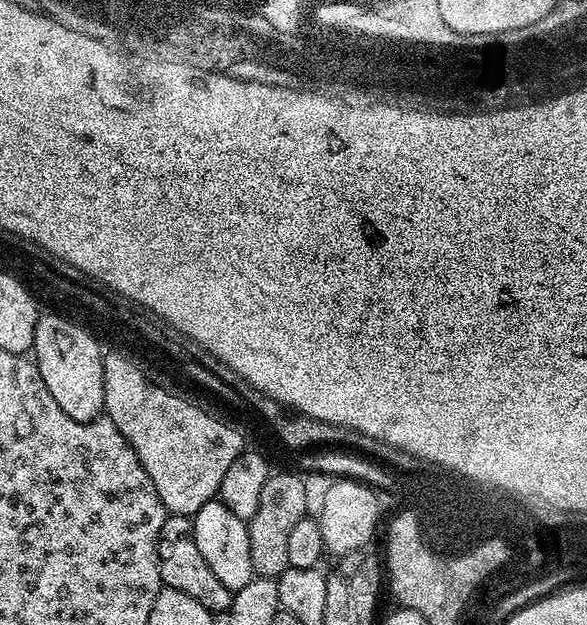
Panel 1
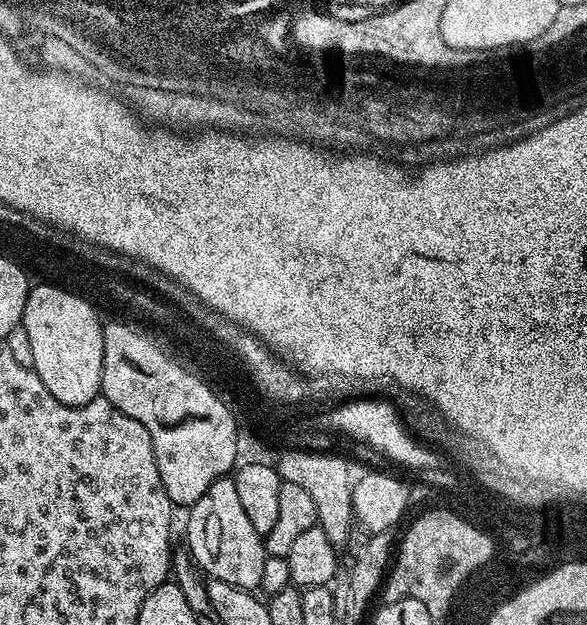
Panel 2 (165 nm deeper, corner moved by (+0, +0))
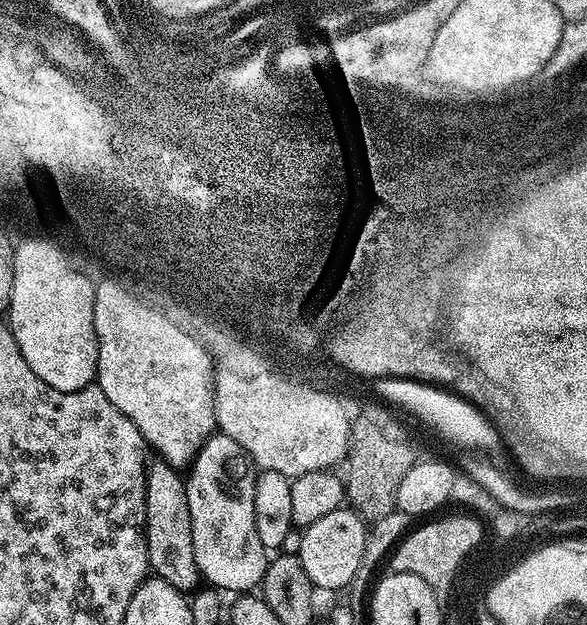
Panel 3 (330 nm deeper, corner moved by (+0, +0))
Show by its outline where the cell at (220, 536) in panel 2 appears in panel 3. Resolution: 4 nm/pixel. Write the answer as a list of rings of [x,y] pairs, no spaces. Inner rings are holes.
[[[213,434],[187,473],[186,498],[190,502],[190,522],[194,530],[194,558],[201,577],[221,593],[248,594],[264,582],[270,559],[254,526],[254,486],[257,473],[234,438]]]

